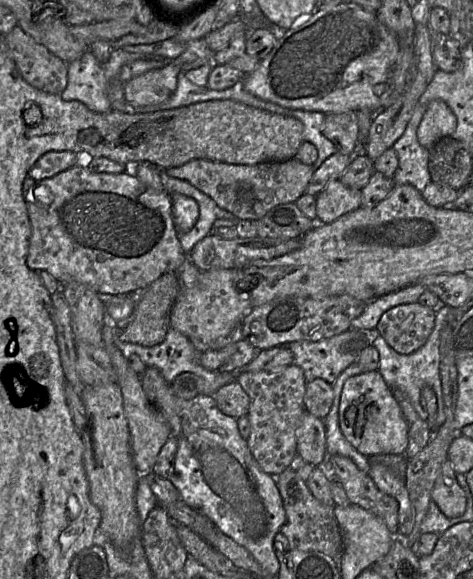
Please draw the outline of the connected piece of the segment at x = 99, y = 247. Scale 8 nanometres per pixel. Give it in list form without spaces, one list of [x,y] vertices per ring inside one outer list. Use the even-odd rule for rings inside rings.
[[[75,164],[37,182],[26,208],[31,226],[27,266],[35,272],[48,272],[60,283],[79,282],[98,294],[143,291],[164,273],[177,272],[186,261],[174,225],[171,195],[145,185],[132,171],[93,173]]]

